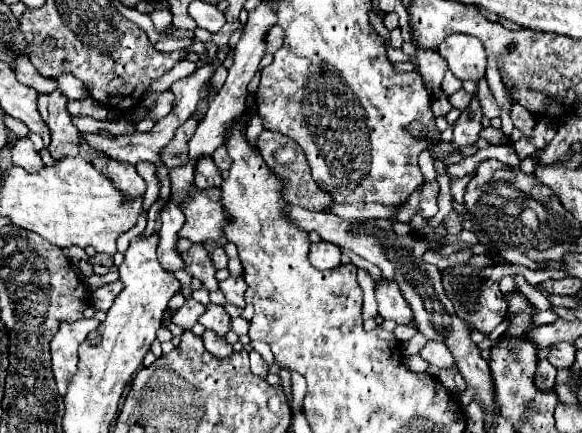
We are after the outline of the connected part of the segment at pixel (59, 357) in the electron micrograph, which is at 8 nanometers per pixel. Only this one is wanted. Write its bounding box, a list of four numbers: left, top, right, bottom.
[51,319,97,397]

